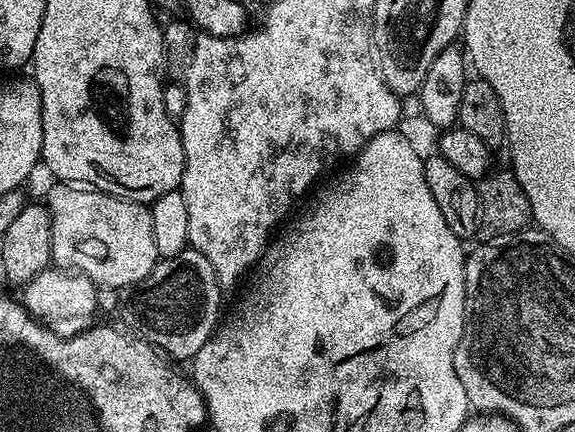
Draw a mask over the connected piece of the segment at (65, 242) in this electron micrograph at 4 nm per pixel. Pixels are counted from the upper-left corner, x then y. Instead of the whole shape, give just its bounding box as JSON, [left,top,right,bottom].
[49,181,159,287]

